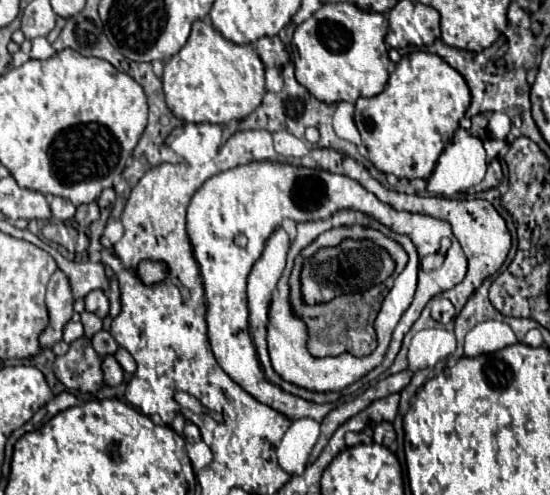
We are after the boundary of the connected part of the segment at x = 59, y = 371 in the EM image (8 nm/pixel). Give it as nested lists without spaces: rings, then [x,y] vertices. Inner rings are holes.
[[[85,336],[71,342],[65,356],[55,358],[53,372],[69,390],[95,394],[103,386],[101,358]]]

